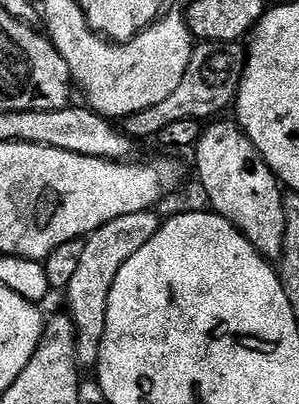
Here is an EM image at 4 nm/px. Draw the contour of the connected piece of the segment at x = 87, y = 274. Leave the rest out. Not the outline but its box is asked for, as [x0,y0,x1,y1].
[65,210,161,368]

